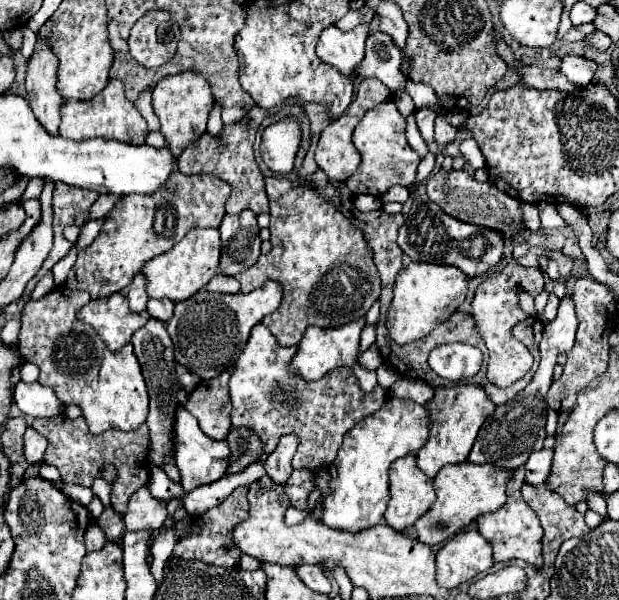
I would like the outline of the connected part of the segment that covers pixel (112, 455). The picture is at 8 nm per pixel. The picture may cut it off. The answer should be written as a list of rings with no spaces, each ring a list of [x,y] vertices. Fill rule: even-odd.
[[[57,415],[51,419],[35,419],[31,427],[49,441],[49,447],[45,451],[45,463],[57,467],[63,483],[67,485],[91,487],[93,479],[101,477],[103,465],[113,465],[117,469],[117,479],[113,481],[113,487],[111,487],[111,505],[121,515],[125,515],[127,511],[129,497],[137,489],[145,487],[149,481],[149,461],[147,461],[149,429],[145,423],[139,429],[129,433],[111,429],[101,435],[93,435],[83,417],[67,419],[65,415]]]

